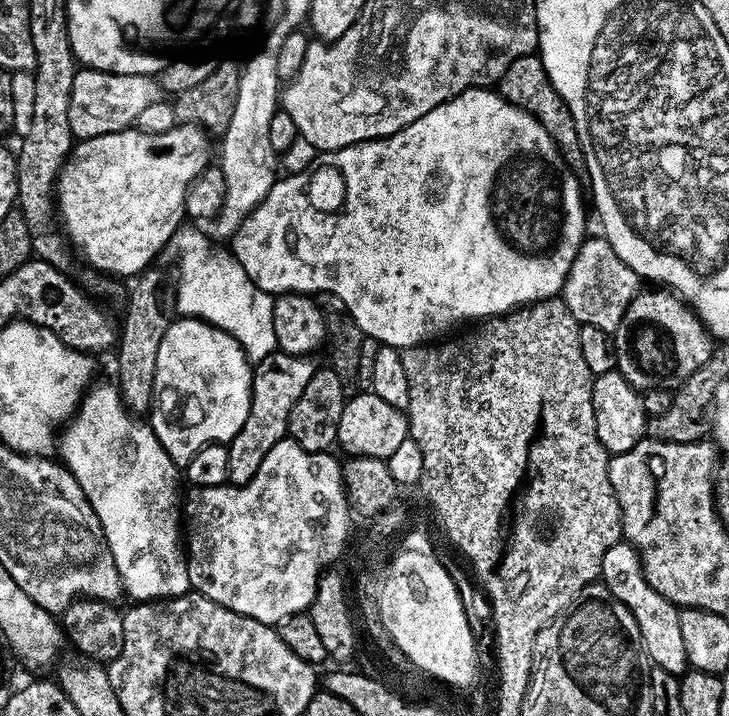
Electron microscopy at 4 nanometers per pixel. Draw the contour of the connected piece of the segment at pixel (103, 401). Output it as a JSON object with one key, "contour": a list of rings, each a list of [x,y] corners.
{"contour":[[[112,382],[99,384],[80,401],[76,415],[59,433],[59,459],[82,486],[82,494],[86,494],[94,514],[98,514],[106,546],[110,546],[114,566],[120,575],[121,589],[127,595],[129,592],[136,602],[183,596],[190,585],[188,561],[182,547],[182,508],[178,503],[181,499],[180,480],[176,477],[178,466],[152,433],[151,423],[137,418],[125,408],[117,385]]]}

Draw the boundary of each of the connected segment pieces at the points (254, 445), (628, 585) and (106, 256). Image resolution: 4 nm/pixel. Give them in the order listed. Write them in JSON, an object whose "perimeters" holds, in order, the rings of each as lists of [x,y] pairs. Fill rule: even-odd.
{"perimeters":[[[[279,350],[268,357],[255,361],[252,370],[252,401],[250,414],[238,430],[238,434],[228,444],[228,479],[233,485],[248,484],[254,478],[258,466],[262,466],[262,458],[279,440],[285,439],[288,431],[290,410],[294,410],[294,402],[302,398],[302,390],[306,390],[306,382],[317,369],[312,364],[313,357],[291,356]]],[[[621,542],[610,546],[606,550],[606,558],[602,558],[602,570],[600,580],[634,614],[634,622],[638,622],[638,630],[642,634],[644,651],[648,653],[649,661],[655,667],[666,670],[670,674],[681,677],[689,671],[690,665],[686,658],[686,646],[682,642],[682,622],[680,621],[680,609],[672,604],[650,582],[646,582],[644,568],[640,565],[640,555],[635,548],[627,542]]],[[[177,123],[162,134],[150,134],[131,126],[120,132],[81,140],[73,147],[56,180],[54,204],[63,235],[75,247],[76,244],[80,247],[89,269],[113,278],[136,278],[155,261],[152,259],[163,248],[169,247],[172,236],[185,219],[186,190],[202,169],[209,167],[208,140],[209,133],[197,124]]]]}

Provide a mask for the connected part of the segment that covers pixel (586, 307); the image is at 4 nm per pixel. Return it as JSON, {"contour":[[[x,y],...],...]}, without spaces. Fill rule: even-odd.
{"contour":[[[603,236],[587,237],[564,283],[562,299],[580,324],[615,333],[620,328],[626,307],[640,290],[640,277],[622,262],[618,252]]]}

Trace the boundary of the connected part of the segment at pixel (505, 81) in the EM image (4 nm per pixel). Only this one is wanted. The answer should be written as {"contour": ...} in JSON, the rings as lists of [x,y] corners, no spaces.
{"contour":[[[539,55],[523,56],[510,62],[507,70],[500,75],[498,91],[504,99],[531,114],[544,127],[546,134],[550,134],[550,138],[560,148],[564,160],[573,170],[584,168],[584,151],[582,142],[578,138],[578,130],[574,126],[574,118],[570,114],[566,102],[558,94],[558,90],[554,90]]]}

